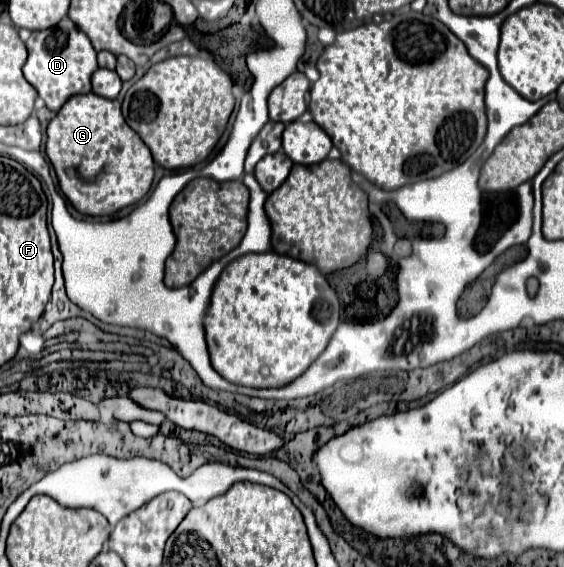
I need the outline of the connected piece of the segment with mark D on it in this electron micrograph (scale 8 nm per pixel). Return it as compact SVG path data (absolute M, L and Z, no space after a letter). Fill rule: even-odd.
M69 17L61 19L51 29L33 31L27 41L27 51L29 59L23 65L23 75L37 89L39 97L51 111L59 111L71 95L91 91L91 75L99 67L97 51L93 49L87 35L69 21Z

